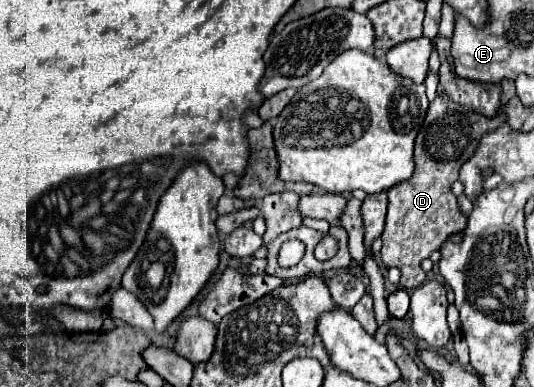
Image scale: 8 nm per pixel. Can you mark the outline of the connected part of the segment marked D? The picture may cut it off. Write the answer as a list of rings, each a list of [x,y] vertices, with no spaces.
[[[436,97],[430,103],[428,115],[416,137],[414,161],[416,169],[408,183],[398,183],[388,189],[388,215],[386,229],[382,233],[382,265],[398,267],[402,271],[404,289],[416,289],[426,281],[426,273],[420,263],[436,251],[450,233],[464,231],[466,217],[460,213],[456,197],[450,185],[458,179],[458,169],[468,155],[476,149],[480,135],[500,127],[506,117],[484,117],[470,107],[460,107],[448,97]]]

